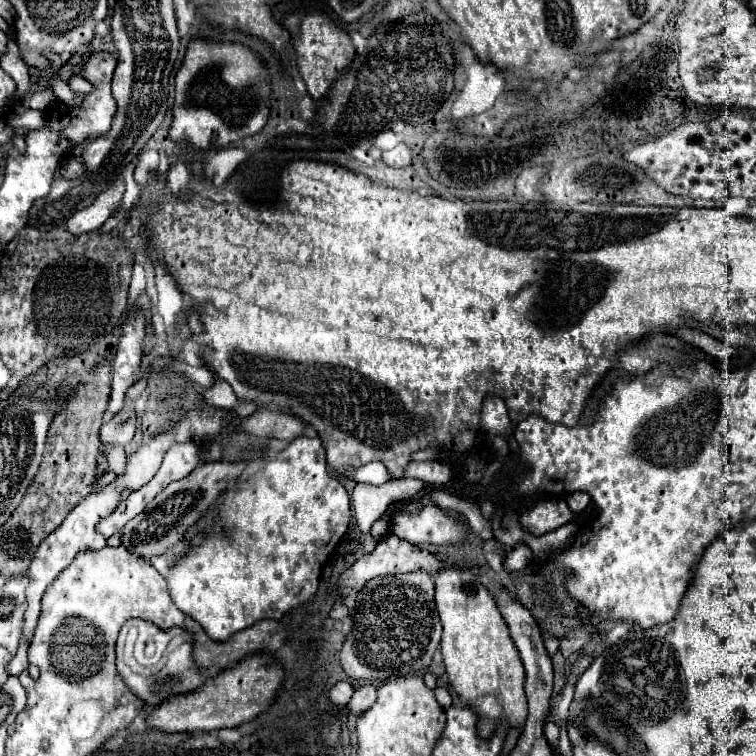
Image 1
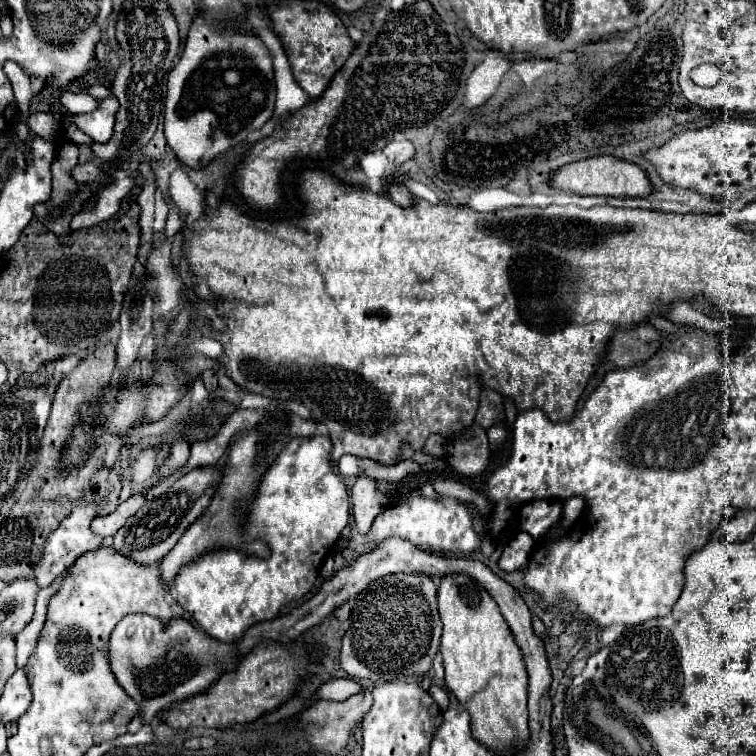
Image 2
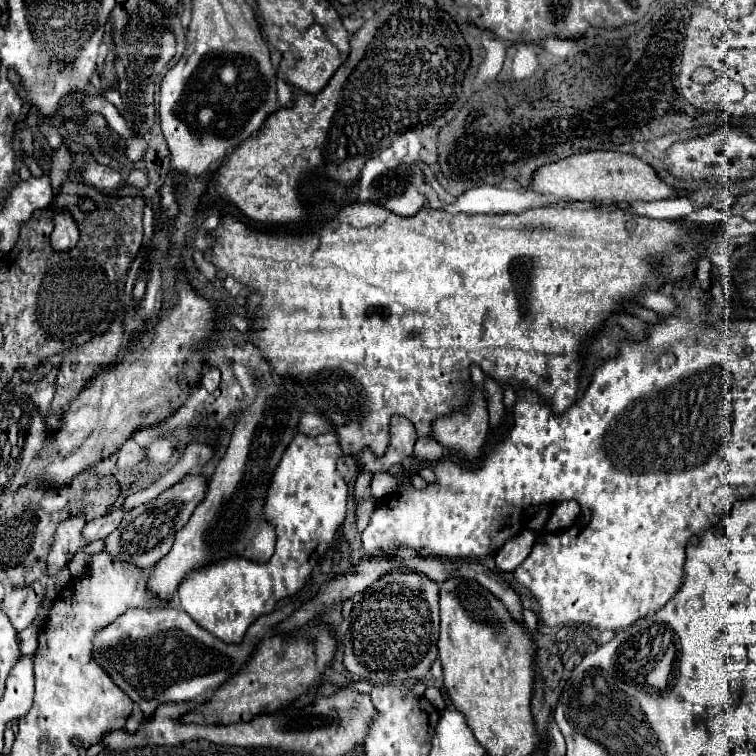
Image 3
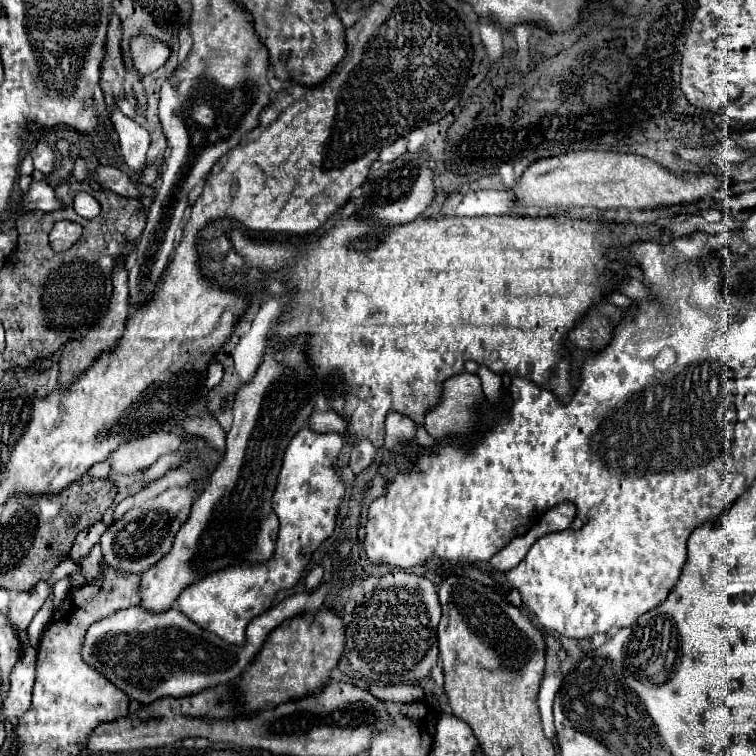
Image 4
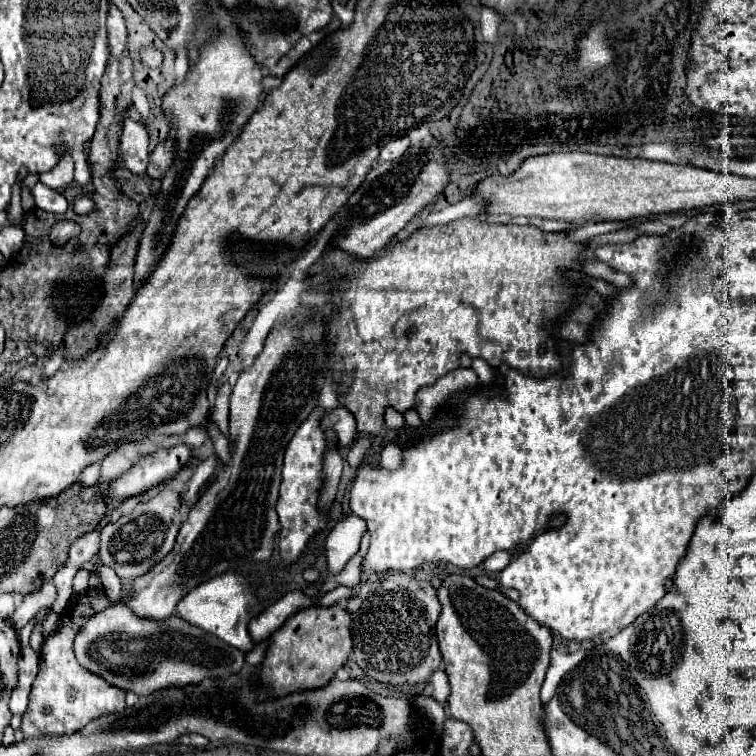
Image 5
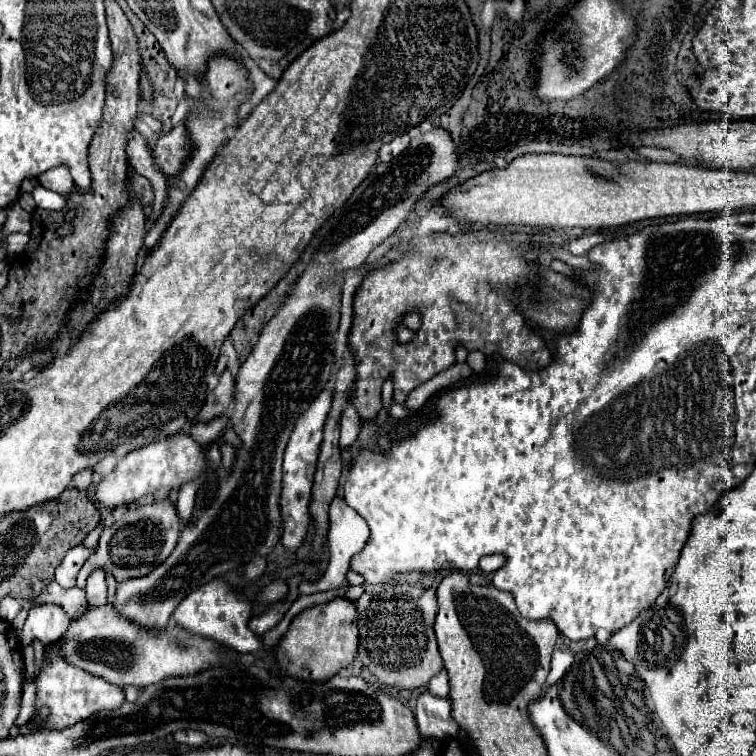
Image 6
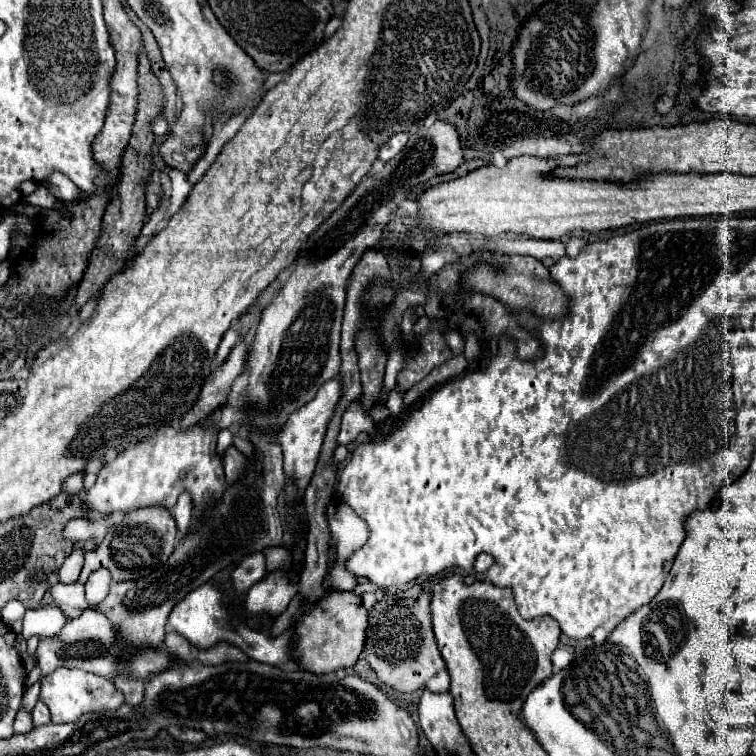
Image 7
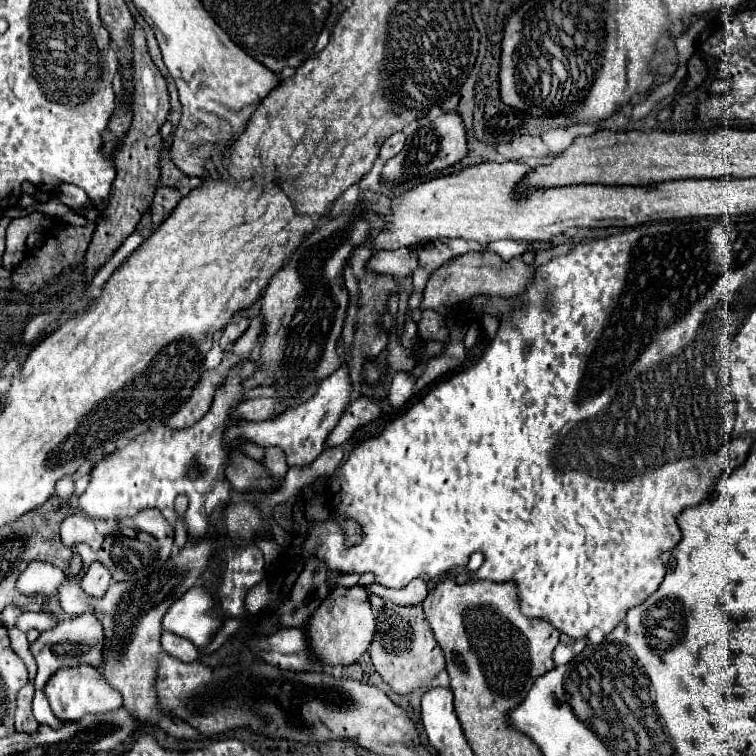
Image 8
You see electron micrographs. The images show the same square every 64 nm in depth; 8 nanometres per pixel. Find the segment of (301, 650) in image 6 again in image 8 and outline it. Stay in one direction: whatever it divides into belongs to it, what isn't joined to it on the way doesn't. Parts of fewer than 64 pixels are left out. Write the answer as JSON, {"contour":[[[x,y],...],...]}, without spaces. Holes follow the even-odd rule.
{"contour":[[[360,584],[350,588],[336,586],[318,606],[314,616],[310,618],[310,624],[306,624],[304,630],[308,634],[314,654],[318,656],[318,660],[322,660],[322,664],[354,664],[368,650],[378,624],[378,614],[372,610],[368,596],[368,590]]]}

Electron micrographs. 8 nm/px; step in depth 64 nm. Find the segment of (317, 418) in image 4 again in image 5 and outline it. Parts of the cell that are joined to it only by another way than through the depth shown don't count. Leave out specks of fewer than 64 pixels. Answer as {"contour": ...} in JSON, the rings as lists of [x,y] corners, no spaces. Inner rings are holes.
{"contour":[[[338,406],[330,412],[326,412],[324,420],[322,420],[322,428],[334,428],[338,434],[338,444],[342,448],[350,446],[356,438],[356,420],[352,416],[352,412],[348,412],[346,406]]]}

